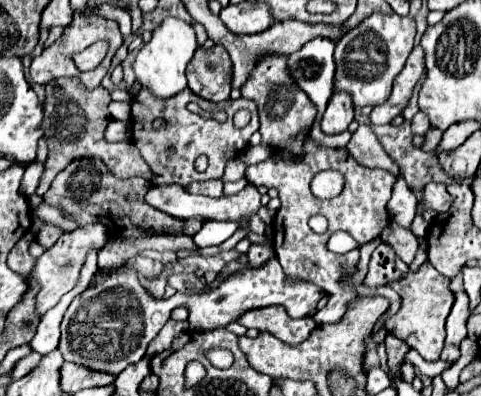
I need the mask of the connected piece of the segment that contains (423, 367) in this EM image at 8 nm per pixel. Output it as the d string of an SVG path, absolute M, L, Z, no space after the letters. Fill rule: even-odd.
M409 349L409 353L407 353L407 357L405 357L405 363L411 363L419 373L423 373L423 375L427 375L427 377L435 377L435 375L439 375L443 369L447 369L449 367L449 363L447 361L425 361L419 353L415 353L413 349Z

